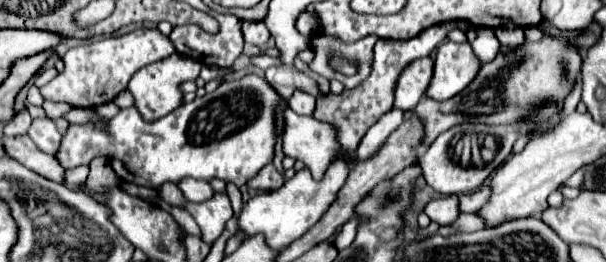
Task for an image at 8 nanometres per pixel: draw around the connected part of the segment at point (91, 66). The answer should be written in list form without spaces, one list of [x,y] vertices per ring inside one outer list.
[[[134,22],[127,26],[130,26],[130,31],[135,30],[135,32],[129,32],[129,34],[117,36],[117,38],[109,38],[115,36],[114,34],[117,32],[101,34],[101,36],[91,37],[93,42],[71,48],[65,54],[63,72],[59,72],[49,84],[39,88],[41,96],[51,102],[65,102],[73,108],[93,108],[99,104],[107,104],[119,92],[123,92],[127,88],[131,76],[137,70],[141,70],[143,66],[147,66],[151,62],[165,60],[175,52],[173,42],[157,30],[158,24],[155,22]]]

